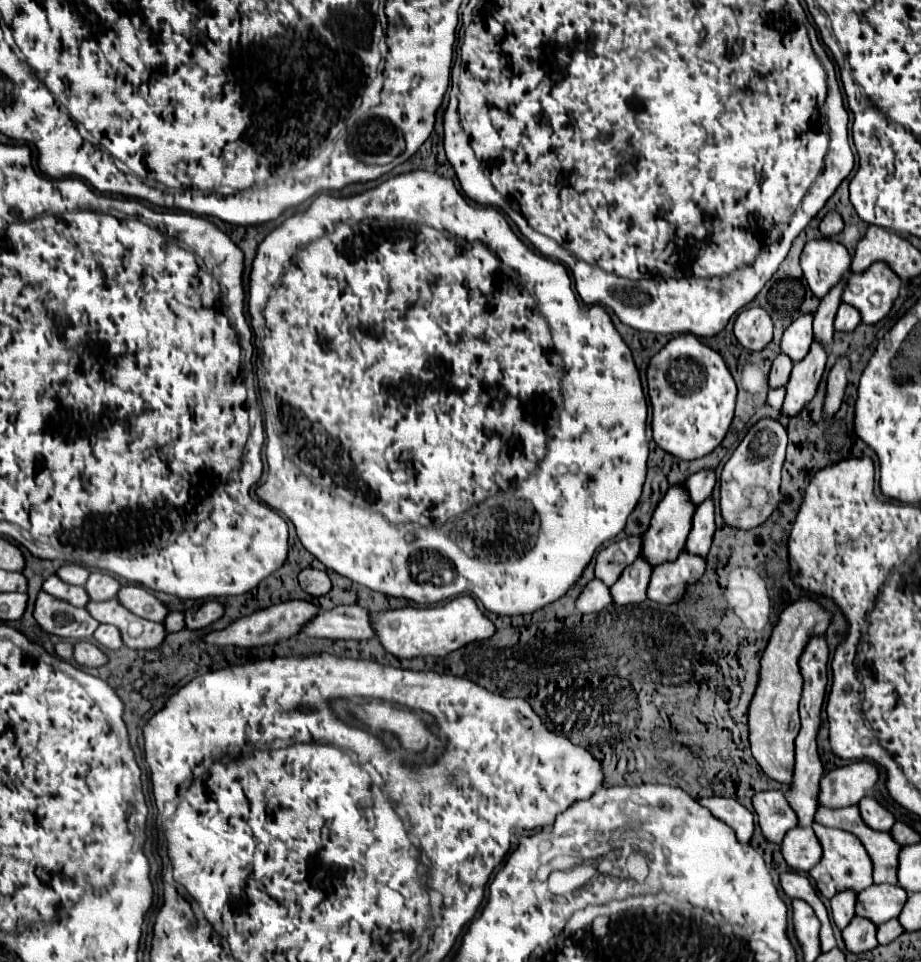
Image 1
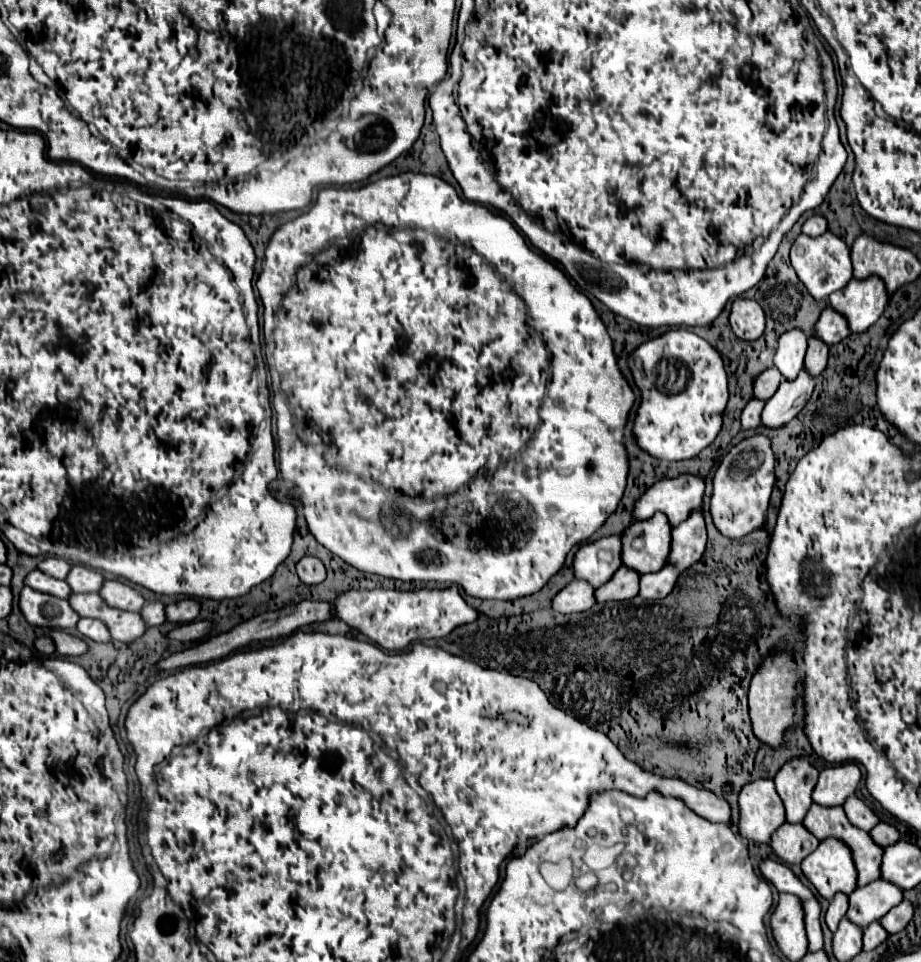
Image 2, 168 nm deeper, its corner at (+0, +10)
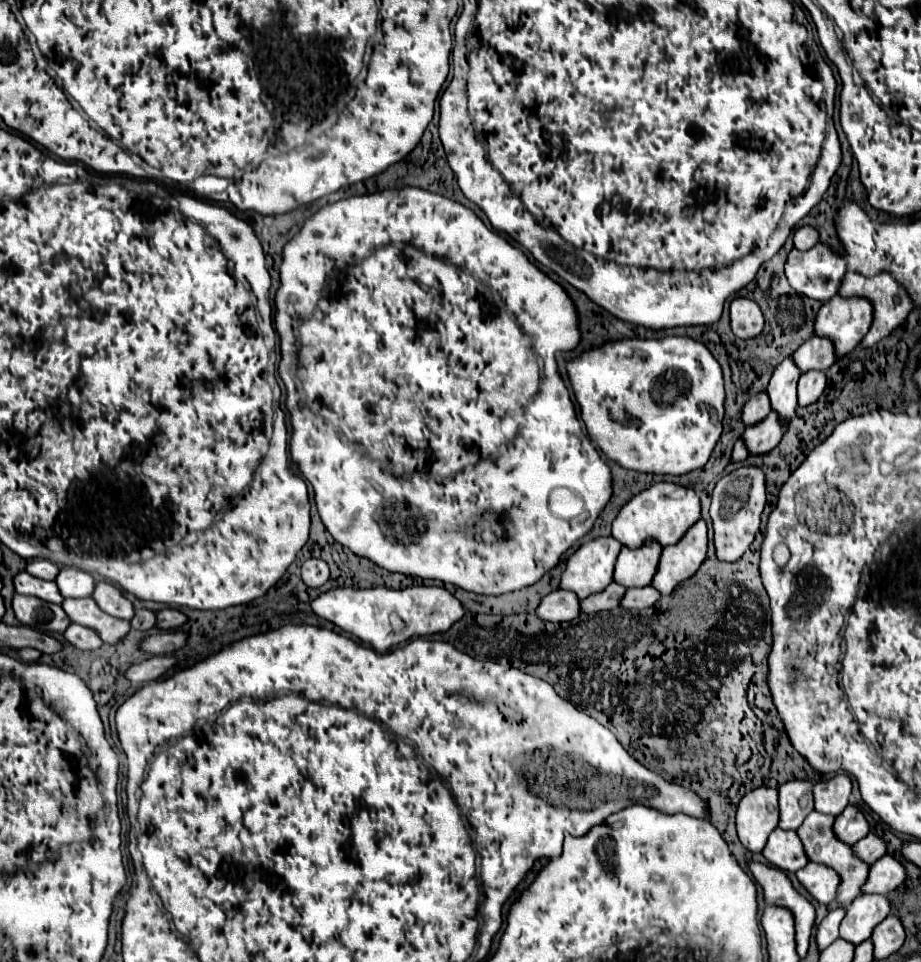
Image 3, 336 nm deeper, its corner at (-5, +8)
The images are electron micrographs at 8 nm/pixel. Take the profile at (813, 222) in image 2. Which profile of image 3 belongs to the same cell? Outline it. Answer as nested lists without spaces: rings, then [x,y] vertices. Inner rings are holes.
[[[803,226],[803,228],[799,228],[799,230],[793,234],[793,246],[795,246],[797,250],[809,250],[809,248],[813,248],[817,242],[819,242],[819,234],[817,234],[817,230],[811,228],[811,226]]]

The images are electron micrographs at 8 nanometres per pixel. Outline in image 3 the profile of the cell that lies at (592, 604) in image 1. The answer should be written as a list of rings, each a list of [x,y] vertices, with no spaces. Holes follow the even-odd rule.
[[[555,590],[547,594],[539,606],[537,616],[545,622],[565,622],[573,620],[579,614],[579,598],[567,590]]]

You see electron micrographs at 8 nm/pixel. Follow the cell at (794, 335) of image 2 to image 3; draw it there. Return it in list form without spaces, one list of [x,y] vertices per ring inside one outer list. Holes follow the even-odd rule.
[[[791,358],[783,360],[771,376],[771,382],[767,386],[767,394],[771,400],[771,410],[777,414],[779,422],[787,426],[795,418],[795,396],[797,396],[797,380],[799,372],[795,372],[795,366],[791,364]]]

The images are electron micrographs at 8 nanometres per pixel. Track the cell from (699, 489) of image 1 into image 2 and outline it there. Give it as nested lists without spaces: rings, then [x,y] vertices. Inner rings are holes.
[[[680,474],[676,478],[664,478],[648,488],[634,506],[634,518],[646,520],[656,510],[670,518],[672,526],[678,526],[688,514],[702,506],[704,478],[694,474]]]

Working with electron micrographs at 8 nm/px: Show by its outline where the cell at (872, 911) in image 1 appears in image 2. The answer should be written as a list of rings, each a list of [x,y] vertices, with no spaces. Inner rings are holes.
[[[874,880],[850,894],[850,908],[846,912],[848,920],[866,928],[870,922],[880,920],[894,906],[902,902],[902,890],[892,882]]]

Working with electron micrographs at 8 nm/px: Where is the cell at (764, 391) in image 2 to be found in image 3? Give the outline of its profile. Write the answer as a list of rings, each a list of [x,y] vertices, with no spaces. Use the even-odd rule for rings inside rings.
[[[761,392],[753,398],[747,400],[747,404],[743,406],[743,412],[741,412],[741,420],[745,426],[755,426],[759,424],[767,414],[771,412],[771,406],[767,404],[767,394]]]

